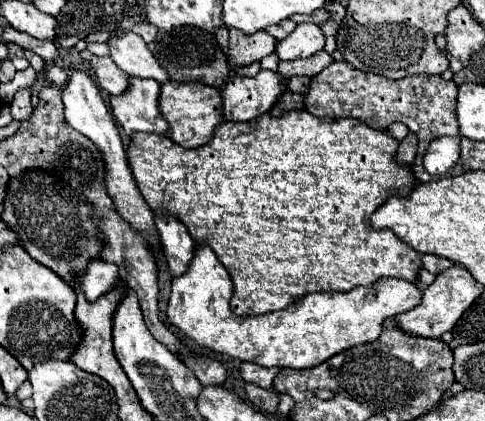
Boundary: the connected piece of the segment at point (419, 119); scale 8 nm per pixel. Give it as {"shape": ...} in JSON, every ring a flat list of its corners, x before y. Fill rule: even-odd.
{"shape":[[333,61,319,75,311,77,309,91,305,95,305,109,315,117,327,119,343,119,353,117,369,125,371,129,385,129,389,123,399,121,409,127,411,133,419,137,419,149,413,163,413,175,419,181,439,179,439,175,429,175,423,167,423,155,427,145,441,135,457,135,459,127,455,121,455,101,457,101,457,85,453,81,445,81,441,75,411,75,399,81,363,73,349,65,347,61]]}

